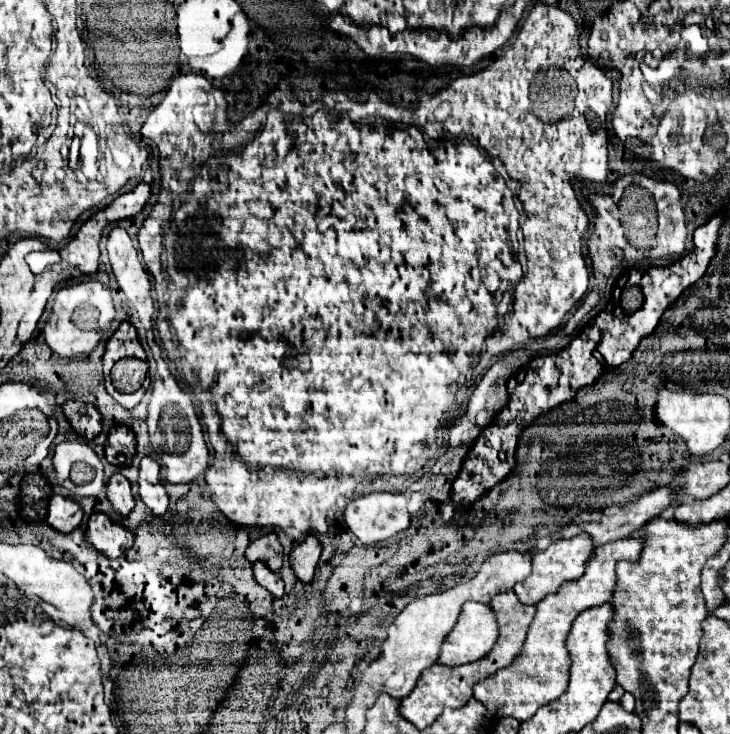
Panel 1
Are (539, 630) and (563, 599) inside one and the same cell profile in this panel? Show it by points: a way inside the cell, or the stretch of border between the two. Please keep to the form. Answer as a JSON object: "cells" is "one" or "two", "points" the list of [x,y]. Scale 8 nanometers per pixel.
{"cells":"one","points":[[542,624]]}

